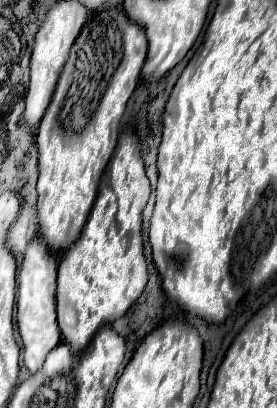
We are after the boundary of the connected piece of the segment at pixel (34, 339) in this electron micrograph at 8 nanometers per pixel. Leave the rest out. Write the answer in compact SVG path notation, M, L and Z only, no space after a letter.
M37 235L27 245L17 275L17 327L23 341L23 361L31 373L35 373L43 365L47 353L61 343L61 331L55 319L55 279L57 259L49 253L45 241Z

